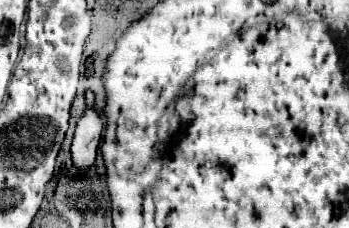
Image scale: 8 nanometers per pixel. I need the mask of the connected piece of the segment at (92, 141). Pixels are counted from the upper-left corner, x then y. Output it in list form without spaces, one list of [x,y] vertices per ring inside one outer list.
[[[87,92],[87,108],[77,124],[75,138],[71,144],[73,162],[77,168],[87,168],[93,164],[103,136],[103,118],[95,108],[95,94]]]

